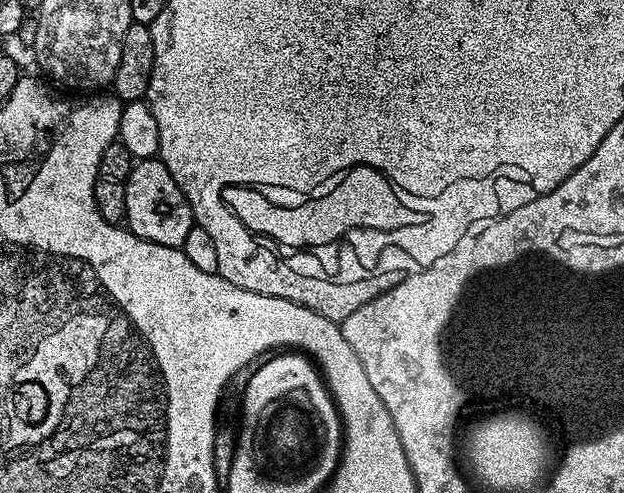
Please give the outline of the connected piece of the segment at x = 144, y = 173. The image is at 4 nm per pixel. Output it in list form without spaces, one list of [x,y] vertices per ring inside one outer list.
[[[160,159],[139,160],[126,180],[126,220],[130,232],[145,241],[160,243],[164,247],[177,249],[185,246],[190,229],[195,228],[194,216],[190,210],[181,185],[172,179],[168,167]]]

